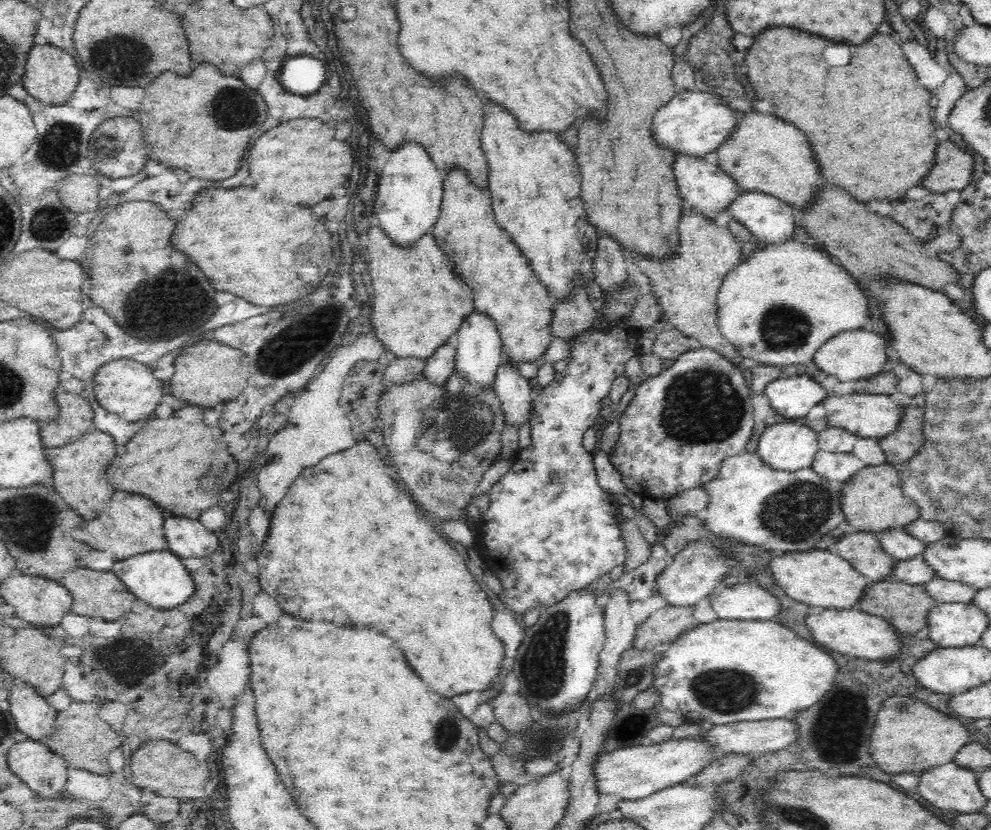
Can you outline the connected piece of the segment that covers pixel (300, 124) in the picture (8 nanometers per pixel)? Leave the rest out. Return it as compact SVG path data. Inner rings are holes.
M304 118L290 120L286 124L280 124L278 128L272 128L268 134L262 134L250 148L248 162L250 180L246 184L266 184L268 178L274 186L274 192L278 192L284 202L314 206L326 200L326 194L334 192L334 188L342 186L350 178L350 170L354 166L354 152L346 142L334 138L332 124L324 124L318 118Z

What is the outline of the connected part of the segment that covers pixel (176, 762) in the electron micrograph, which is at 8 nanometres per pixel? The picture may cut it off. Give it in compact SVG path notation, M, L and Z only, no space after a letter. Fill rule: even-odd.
M154 740L141 744L140 750L135 750L130 757L132 782L134 786L142 789L149 789L162 796L172 796L179 799L194 799L206 797L206 782L210 780L210 769L206 765L206 761L198 760L192 753L183 751L177 744L169 740Z

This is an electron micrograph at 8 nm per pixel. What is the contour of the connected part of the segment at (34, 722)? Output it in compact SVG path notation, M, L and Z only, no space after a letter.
M24 681L12 684L9 704L17 730L26 734L28 739L42 740L52 733L59 711L48 704L33 684Z

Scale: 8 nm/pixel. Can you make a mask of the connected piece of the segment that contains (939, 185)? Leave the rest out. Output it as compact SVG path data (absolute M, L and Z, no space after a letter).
M950 139L938 144L936 164L922 182L922 187L932 193L946 193L950 190L962 191L972 180L974 158L962 152L956 143Z

